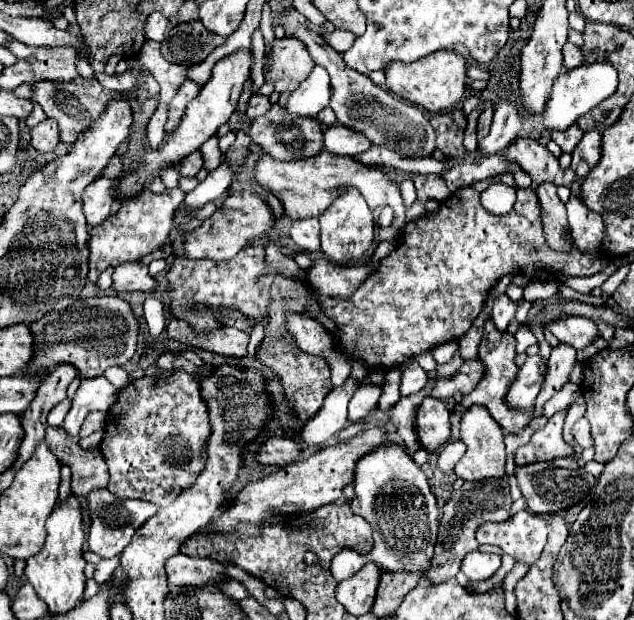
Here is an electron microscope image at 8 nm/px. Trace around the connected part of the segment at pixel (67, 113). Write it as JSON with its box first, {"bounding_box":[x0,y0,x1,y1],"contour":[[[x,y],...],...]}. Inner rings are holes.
{"bounding_box":[31,77,117,145],"contour":[[[77,77],[73,81],[37,81],[31,85],[33,101],[39,103],[49,119],[55,119],[59,125],[59,139],[61,143],[71,145],[79,133],[89,129],[91,121],[99,117],[105,105],[117,95],[115,91],[107,91],[99,85],[97,79],[83,79]]]}

